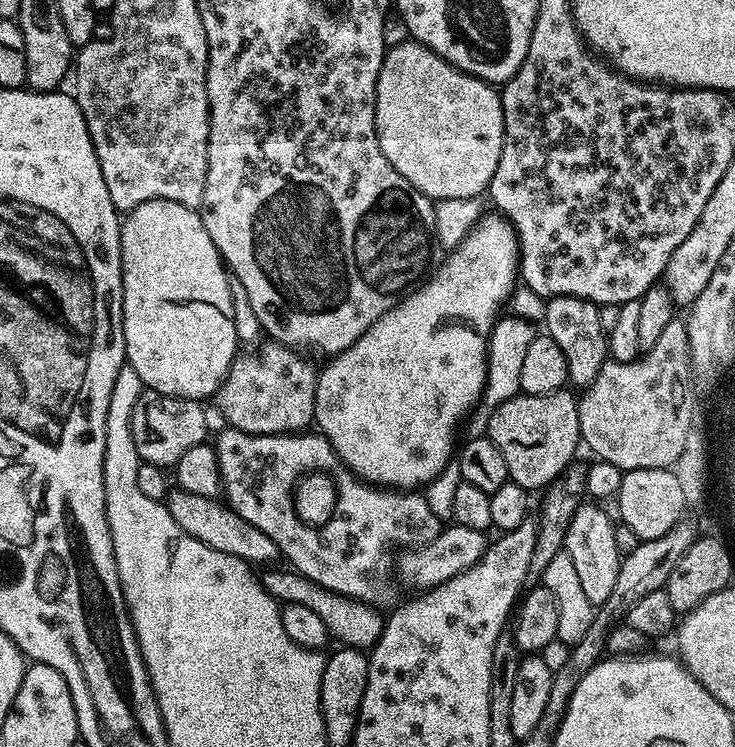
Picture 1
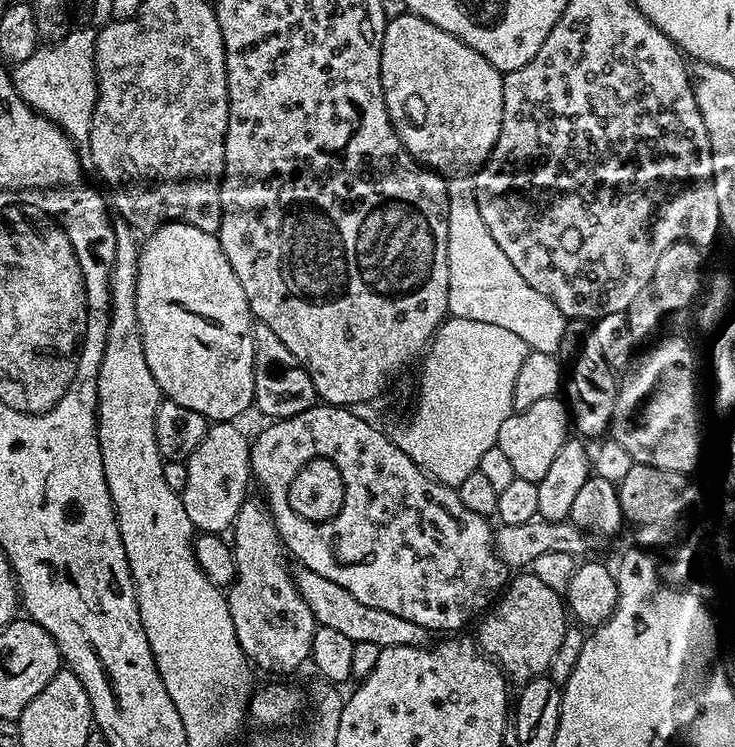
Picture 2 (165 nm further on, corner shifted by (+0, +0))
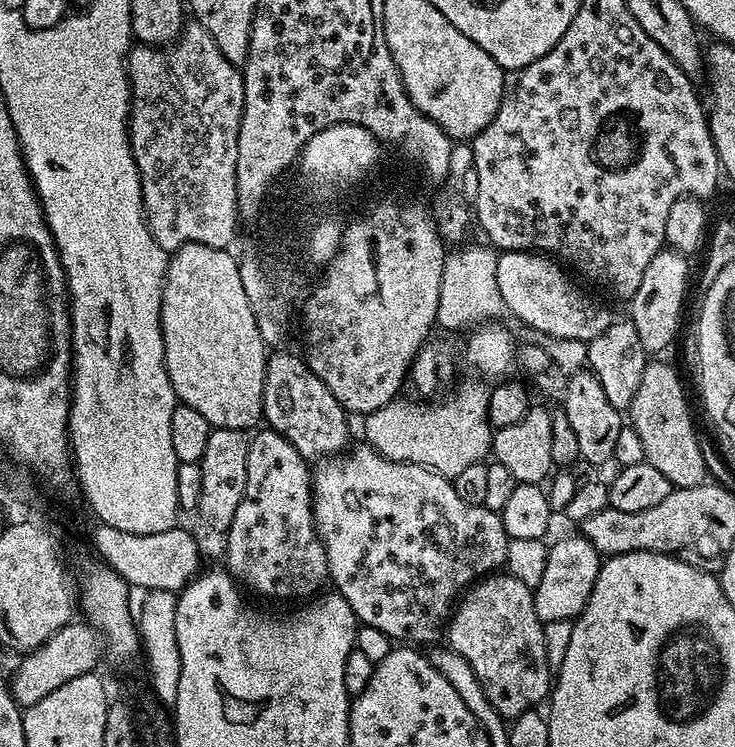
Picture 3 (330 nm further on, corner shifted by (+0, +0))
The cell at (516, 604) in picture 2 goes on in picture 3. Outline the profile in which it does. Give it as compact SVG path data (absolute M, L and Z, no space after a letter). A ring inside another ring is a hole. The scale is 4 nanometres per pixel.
M489 574L459 597L446 625L447 647L470 662L470 670L478 674L478 682L486 690L486 698L505 718L515 718L543 705L554 684L554 673L546 662L544 624L534 610L532 594L533 589L518 578Z

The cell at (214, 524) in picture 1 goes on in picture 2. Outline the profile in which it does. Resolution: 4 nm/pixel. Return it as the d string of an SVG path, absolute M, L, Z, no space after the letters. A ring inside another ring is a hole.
M303 566L297 567L292 573L292 581L296 584L298 594L302 594L302 602L310 606L310 614L314 614L317 625L330 626L330 630L346 634L346 638L350 638L353 644L374 642L374 646L382 649L390 646L423 648L429 643L428 629L418 626L418 622L410 622L407 618L398 618L398 614L366 606L366 602L358 602L358 598L350 594L350 590L338 586L338 582L330 582L330 578L322 578L322 574L314 574L314 570Z

